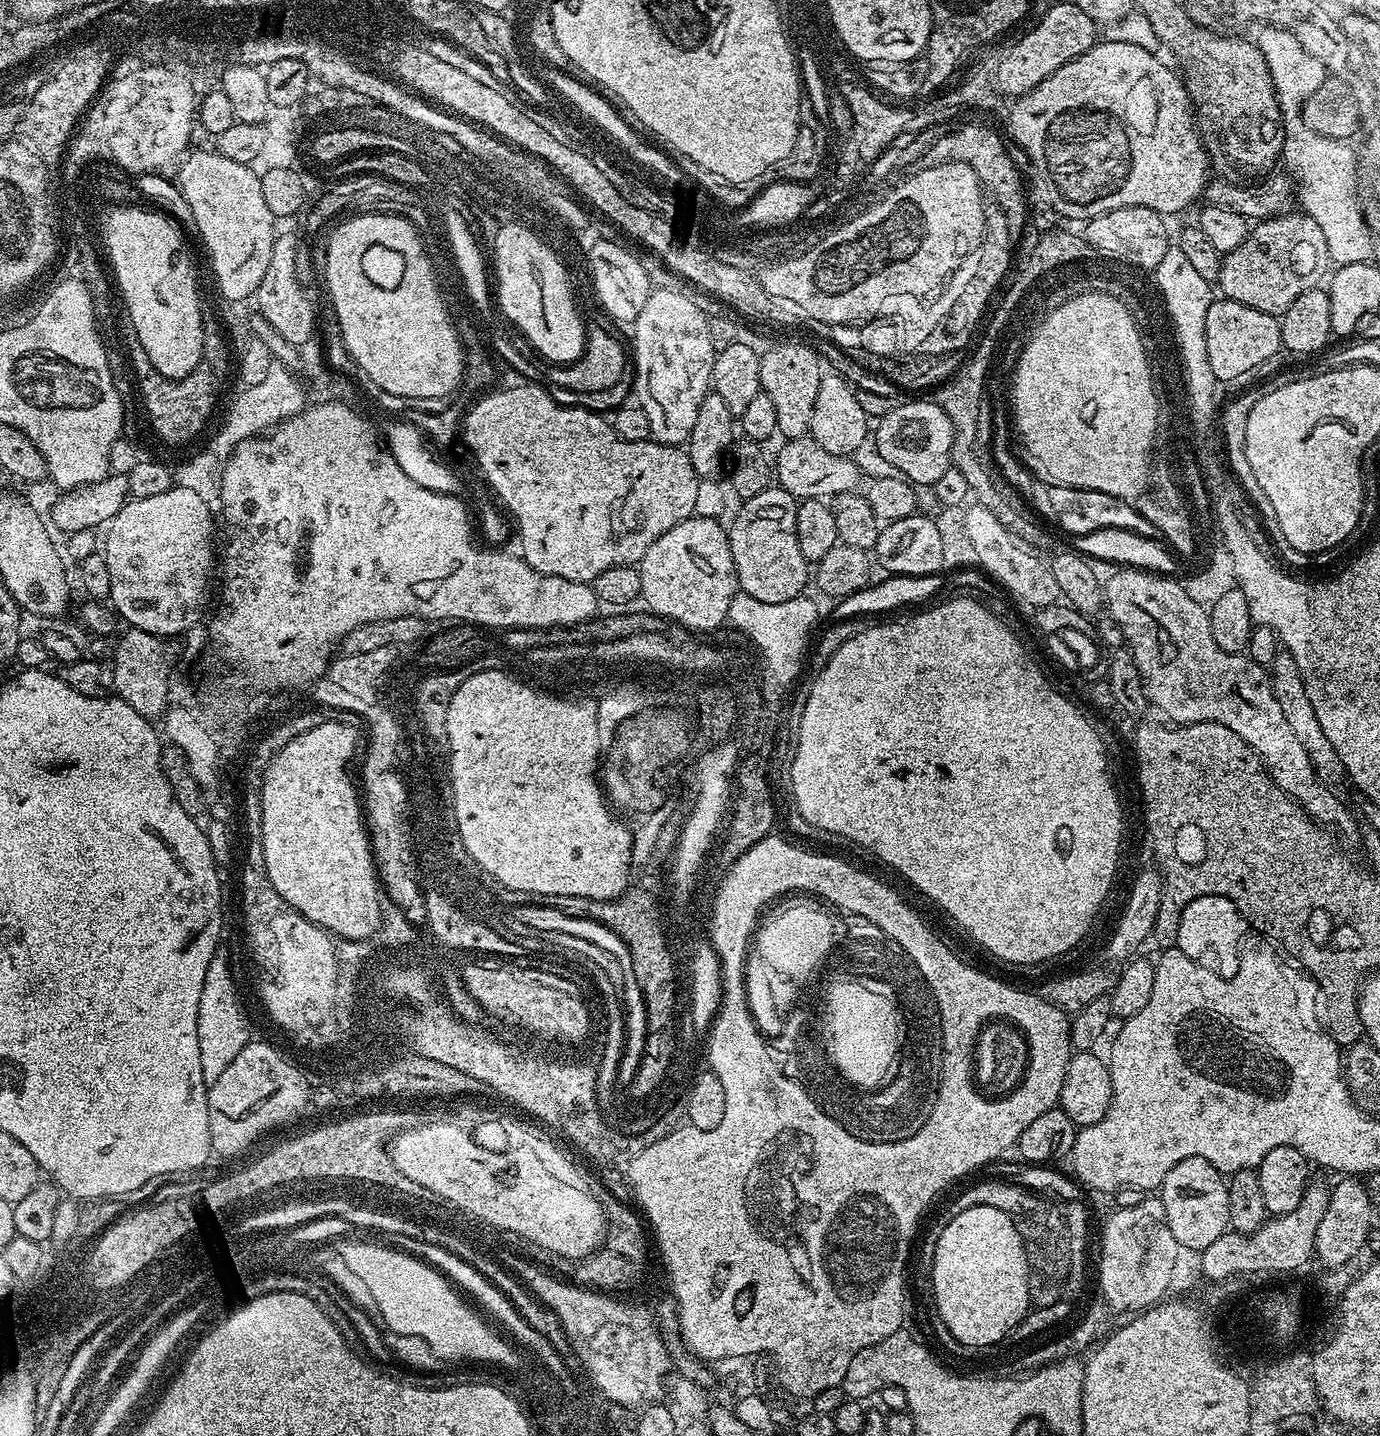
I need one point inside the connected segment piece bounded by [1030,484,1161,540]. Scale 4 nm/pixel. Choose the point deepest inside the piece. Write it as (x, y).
(1078, 511)

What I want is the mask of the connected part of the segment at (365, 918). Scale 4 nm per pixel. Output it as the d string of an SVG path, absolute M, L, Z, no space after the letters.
M325 719L318 726L314 726L314 730L306 730L304 734L288 740L286 745L289 748L283 748L281 751L280 761L272 766L270 778L264 780L260 795L262 798L262 846L264 847L265 866L269 881L276 890L282 893L282 898L295 902L299 908L304 908L305 914L312 916L318 927L333 931L346 940L371 940L381 924L382 885L378 879L376 862L373 860L369 833L367 831L364 833L366 824L362 819L362 804L360 800L360 804L356 801L356 792L352 789L351 778L348 777L348 759L356 752L356 728L352 724L343 724L340 720Z

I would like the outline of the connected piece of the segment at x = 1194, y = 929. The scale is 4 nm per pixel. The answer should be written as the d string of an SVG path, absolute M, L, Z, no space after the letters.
M1204 895L1192 900L1180 912L1179 926L1174 933L1176 946L1204 969L1229 980L1238 972L1240 945L1248 932L1248 923L1228 898Z

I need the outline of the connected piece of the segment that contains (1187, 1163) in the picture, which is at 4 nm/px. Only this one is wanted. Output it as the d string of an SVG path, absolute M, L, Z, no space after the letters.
M1186 1158L1166 1174L1161 1182L1158 1195L1166 1210L1166 1222L1170 1226L1170 1234L1174 1234L1177 1245L1181 1249L1193 1248L1199 1254L1210 1242L1229 1231L1230 1198L1225 1177L1206 1158Z

